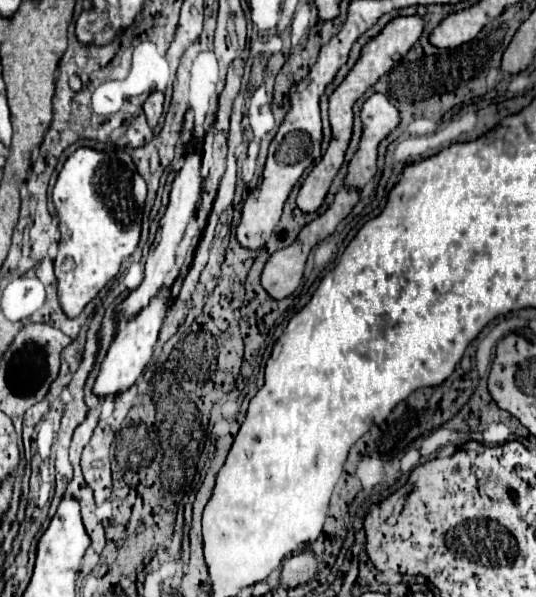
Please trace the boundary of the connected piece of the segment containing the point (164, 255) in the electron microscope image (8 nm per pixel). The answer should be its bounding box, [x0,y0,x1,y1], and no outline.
[117,149,201,317]

